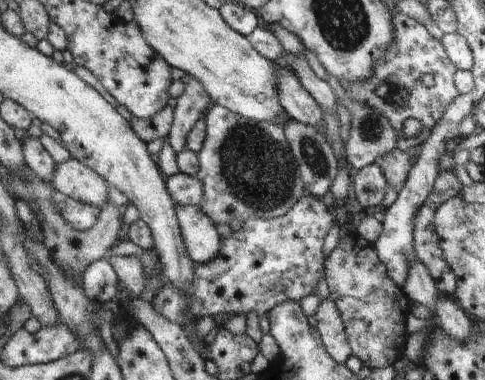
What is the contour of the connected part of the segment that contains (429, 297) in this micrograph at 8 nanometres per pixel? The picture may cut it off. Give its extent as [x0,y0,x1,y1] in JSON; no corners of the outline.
[401,251,439,316]

